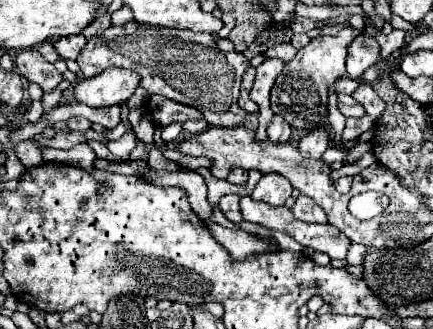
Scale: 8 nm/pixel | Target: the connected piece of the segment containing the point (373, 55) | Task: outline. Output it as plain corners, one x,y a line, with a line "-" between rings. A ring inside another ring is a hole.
359,35
347,51
349,77
359,79
375,63
379,63
379,43
367,35

